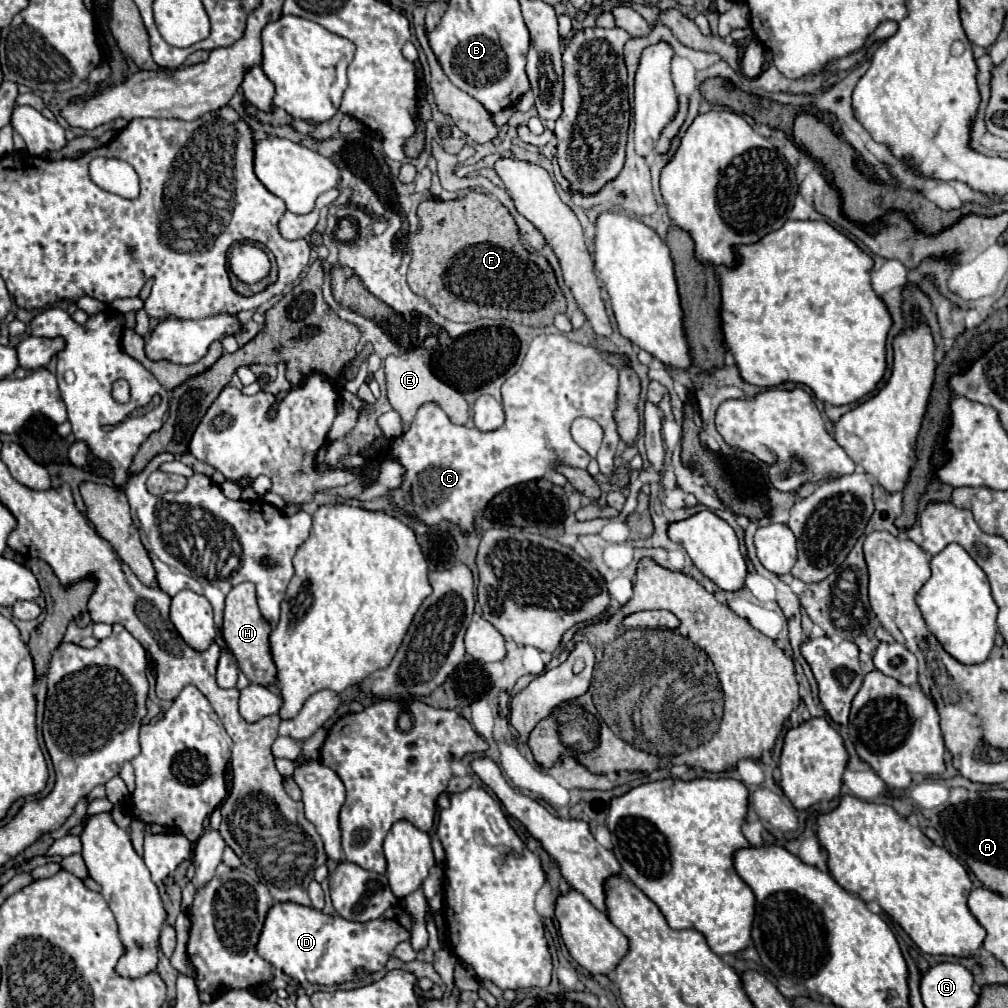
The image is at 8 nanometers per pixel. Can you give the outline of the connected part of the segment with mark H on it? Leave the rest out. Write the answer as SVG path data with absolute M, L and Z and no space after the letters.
M242 582L230 590L226 596L226 608L224 608L224 630L222 636L230 648L230 652L236 656L240 670L250 680L250 684L258 686L272 686L276 684L276 664L270 654L270 624L260 614L260 608L256 604L256 588L252 582Z

